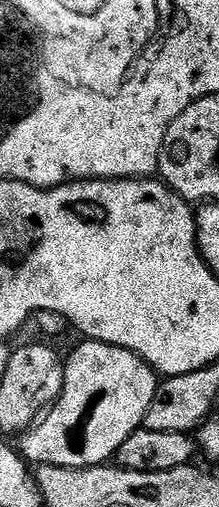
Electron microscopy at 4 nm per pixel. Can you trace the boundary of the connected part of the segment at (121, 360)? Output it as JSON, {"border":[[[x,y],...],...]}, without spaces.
{"border":[[[81,340],[81,345],[73,351],[72,354],[67,354],[64,362],[64,386],[60,392],[60,398],[56,400],[56,404],[47,410],[46,415],[39,418],[38,424],[31,431],[25,432],[19,438],[18,452],[25,461],[33,466],[53,465],[54,467],[70,467],[71,469],[85,469],[91,465],[103,465],[111,462],[115,458],[116,452],[122,447],[122,443],[126,443],[126,439],[130,439],[130,435],[135,433],[137,429],[144,424],[144,416],[146,411],[150,411],[150,403],[156,394],[156,386],[158,384],[158,374],[156,370],[150,368],[141,357],[136,353],[126,351],[117,345],[107,345],[101,341]]]}

